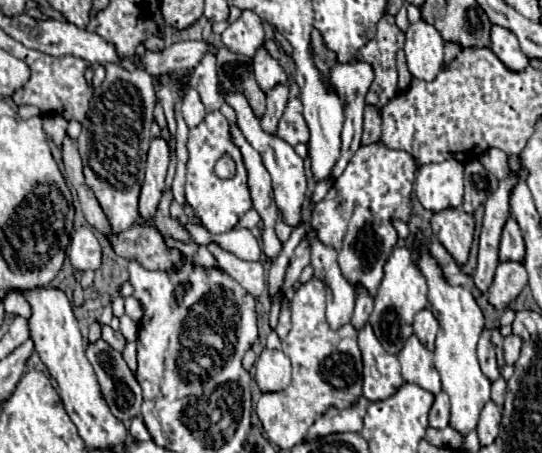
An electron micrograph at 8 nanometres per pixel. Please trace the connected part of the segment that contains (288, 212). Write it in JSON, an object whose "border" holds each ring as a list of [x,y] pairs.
{"border":[[[220,86],[220,94],[224,96],[224,100],[236,110],[236,116],[238,116],[238,128],[242,130],[242,134],[246,136],[246,140],[252,144],[254,150],[260,152],[264,164],[266,164],[266,170],[270,172],[272,176],[272,186],[274,186],[274,198],[276,198],[276,206],[278,210],[284,214],[284,220],[290,224],[290,226],[298,226],[300,224],[300,208],[306,199],[306,176],[304,176],[304,162],[302,158],[294,152],[294,148],[290,144],[286,144],[284,140],[276,138],[274,134],[268,134],[262,130],[260,126],[260,118],[254,116],[246,96],[242,96],[242,92],[226,92],[222,86]]]}

